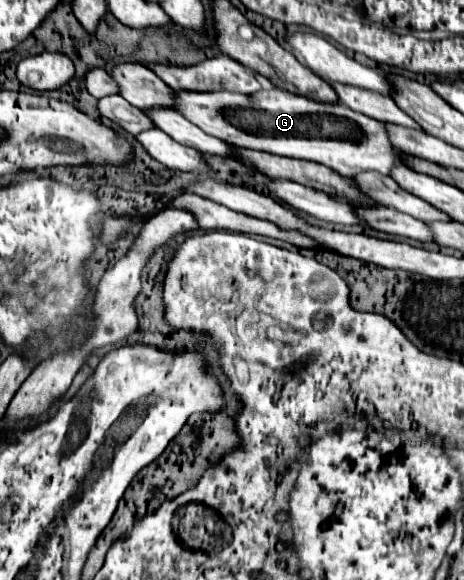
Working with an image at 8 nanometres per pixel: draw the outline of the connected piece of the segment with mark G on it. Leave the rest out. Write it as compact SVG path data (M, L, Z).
M280 88L260 90L250 96L234 94L234 92L176 92L176 110L184 114L188 120L192 120L192 124L208 132L210 136L226 140L232 146L318 162L336 170L340 176L354 176L356 172L364 172L364 170L378 170L388 176L394 162L402 162L396 148L388 140L388 134L382 122L372 120L364 114L358 114L350 110L346 104L340 104L340 102L322 104L322 102L308 100L304 96L284 92Z

